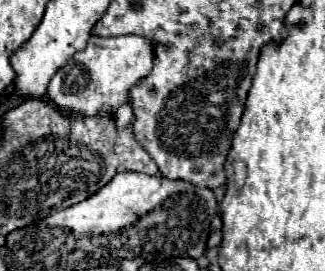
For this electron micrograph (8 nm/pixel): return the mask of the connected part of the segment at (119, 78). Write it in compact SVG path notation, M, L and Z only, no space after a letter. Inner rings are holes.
M92 36L88 46L76 52L50 80L48 96L50 100L74 114L84 116L114 116L116 108L128 102L128 94L132 86L140 78L146 78L154 66L154 46L156 42L144 36L118 36L118 38L104 38Z

